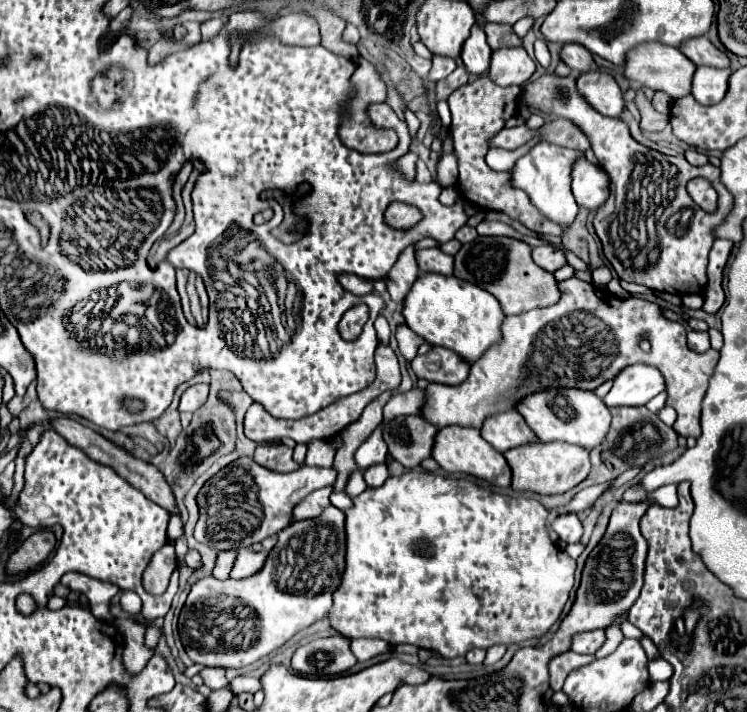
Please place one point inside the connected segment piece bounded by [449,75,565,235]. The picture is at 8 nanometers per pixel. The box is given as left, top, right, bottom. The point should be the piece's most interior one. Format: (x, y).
(480, 109)

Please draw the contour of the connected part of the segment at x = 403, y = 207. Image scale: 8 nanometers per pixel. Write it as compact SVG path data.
M391 203L385 213L385 223L393 229L411 229L421 217L421 211L409 203Z

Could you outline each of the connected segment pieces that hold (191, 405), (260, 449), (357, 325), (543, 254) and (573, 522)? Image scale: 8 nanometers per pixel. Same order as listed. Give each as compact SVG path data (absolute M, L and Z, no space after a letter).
M197 383L197 385L189 387L189 389L181 395L179 411L195 413L195 411L207 401L207 393L209 393L209 385L207 383Z
M263 443L263 445L257 445L253 459L271 471L283 473L283 471L299 469L299 465L293 461L291 455L293 455L293 449L285 447L283 443Z
M357 305L349 309L338 324L341 337L347 341L356 339L362 332L367 319L369 319L369 309L365 305Z
M535 247L533 249L533 261L545 269L545 271L557 271L561 269L567 261L565 261L565 255L553 247Z
M563 513L557 515L551 521L551 529L559 535L559 539L563 539L565 543L577 543L583 535L583 525L579 521L579 517L575 513Z

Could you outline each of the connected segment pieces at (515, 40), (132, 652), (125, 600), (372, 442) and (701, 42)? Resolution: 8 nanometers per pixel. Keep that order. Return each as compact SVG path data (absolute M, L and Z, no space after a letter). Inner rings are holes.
M487 23L485 25L485 35L487 43L491 49L501 49L501 47L519 47L521 39L515 35L511 25L501 25L501 23Z
M117 619L115 625L125 637L123 663L129 673L139 673L155 653L153 649L147 649L147 645L145 645L147 625L139 623L135 619Z
M125 591L121 595L121 607L127 613L139 613L141 611L141 599L133 591Z
M380 424L355 451L355 463L357 467L363 471L375 463L385 463L385 455L387 455L387 445L383 441L383 425Z
M707 35L693 37L691 41L685 41L679 45L679 51L689 57L695 65L709 65L709 67L729 67L729 59L723 51L719 51Z

